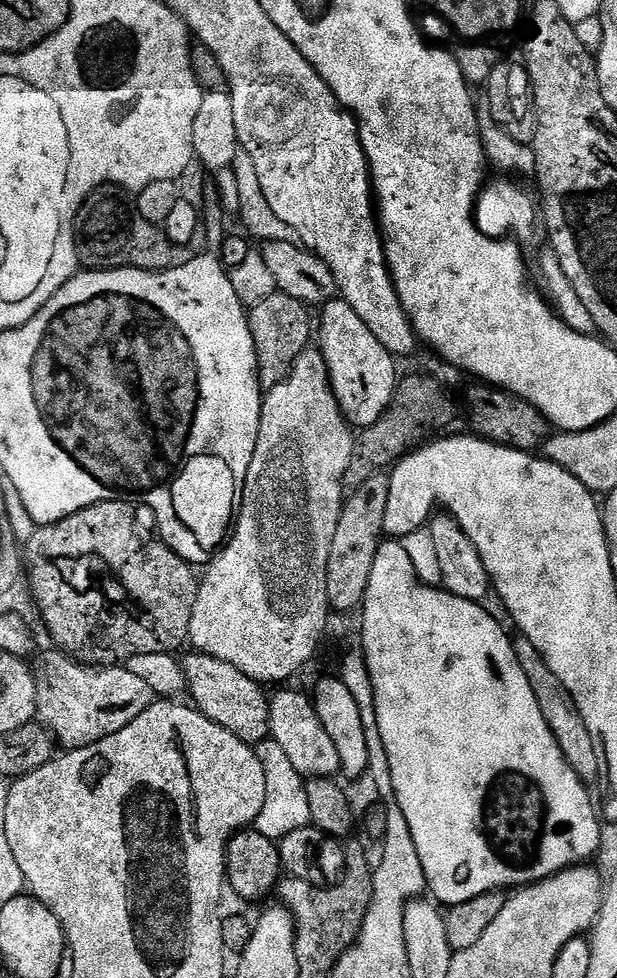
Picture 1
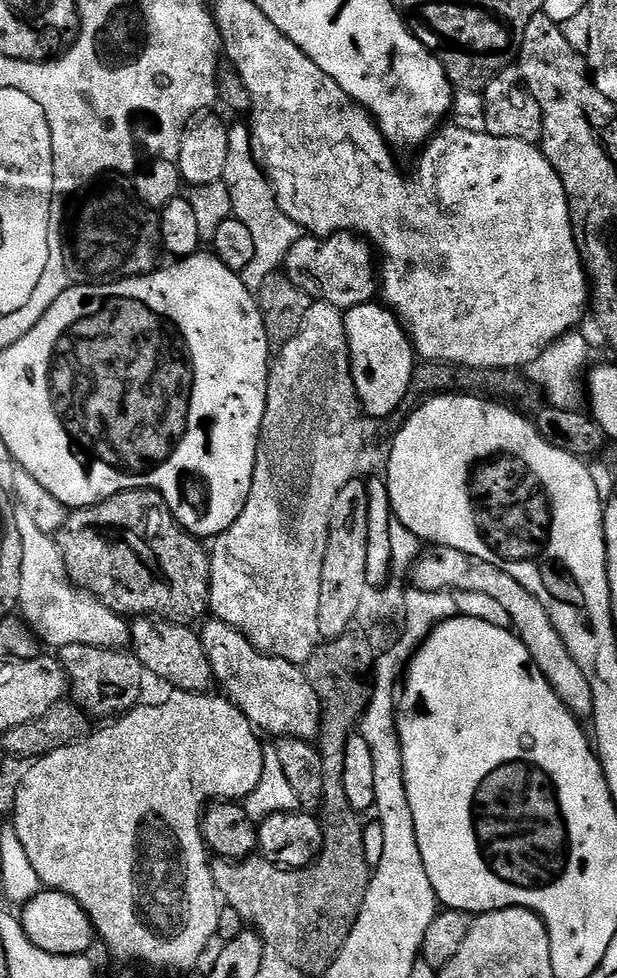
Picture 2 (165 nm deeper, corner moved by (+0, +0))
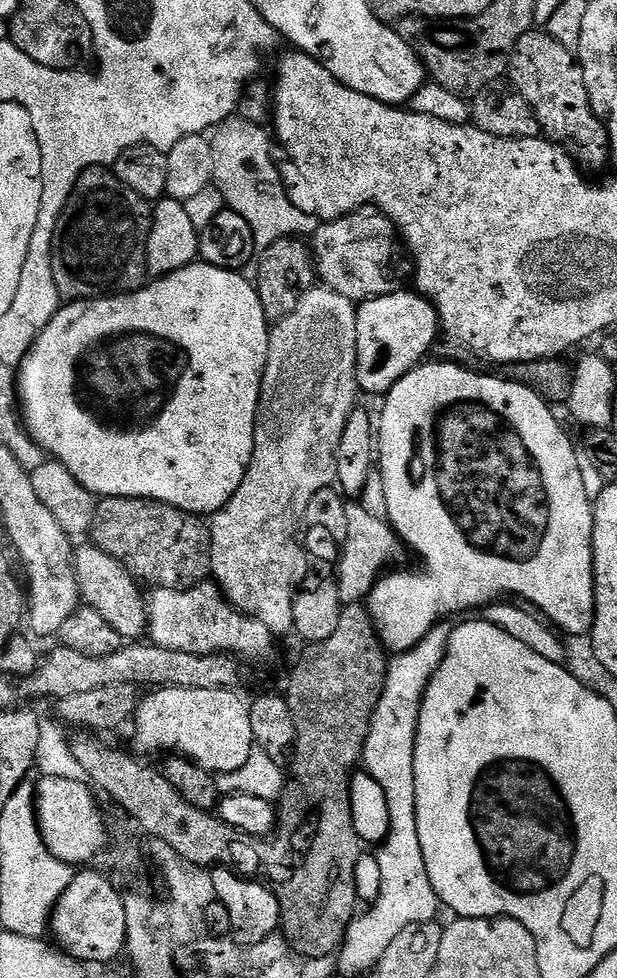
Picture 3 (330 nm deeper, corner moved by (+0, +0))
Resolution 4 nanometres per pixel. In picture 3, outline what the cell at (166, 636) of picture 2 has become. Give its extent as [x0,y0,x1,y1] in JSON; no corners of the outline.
[74,546,149,642]

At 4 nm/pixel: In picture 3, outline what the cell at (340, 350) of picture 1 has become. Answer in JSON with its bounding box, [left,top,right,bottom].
[356,290,441,394]

